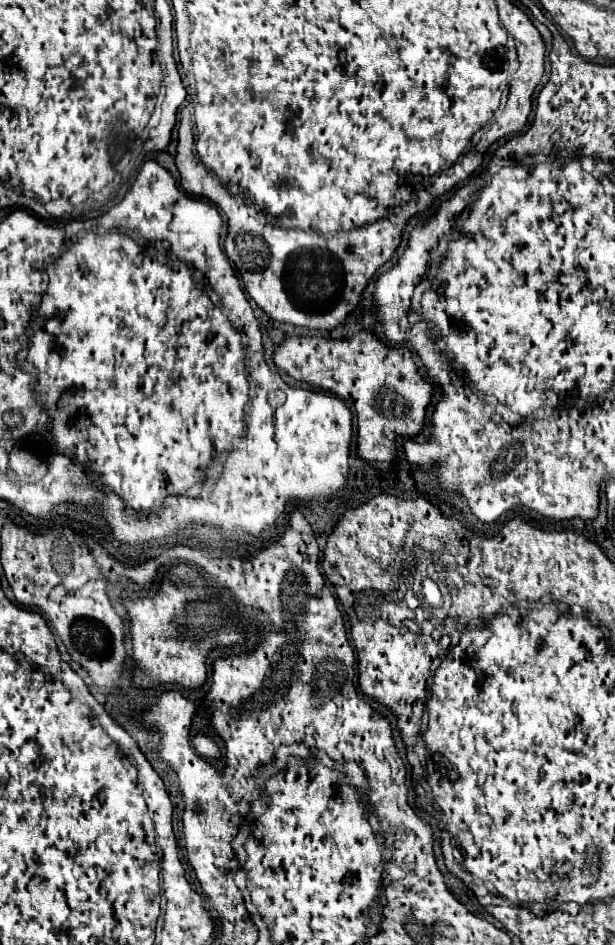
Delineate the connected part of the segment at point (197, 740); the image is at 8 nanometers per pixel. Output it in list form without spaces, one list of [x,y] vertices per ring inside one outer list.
[[[201,732],[193,738],[193,748],[197,750],[197,754],[201,754],[205,758],[219,758],[221,756],[219,746],[209,736],[203,736]]]

